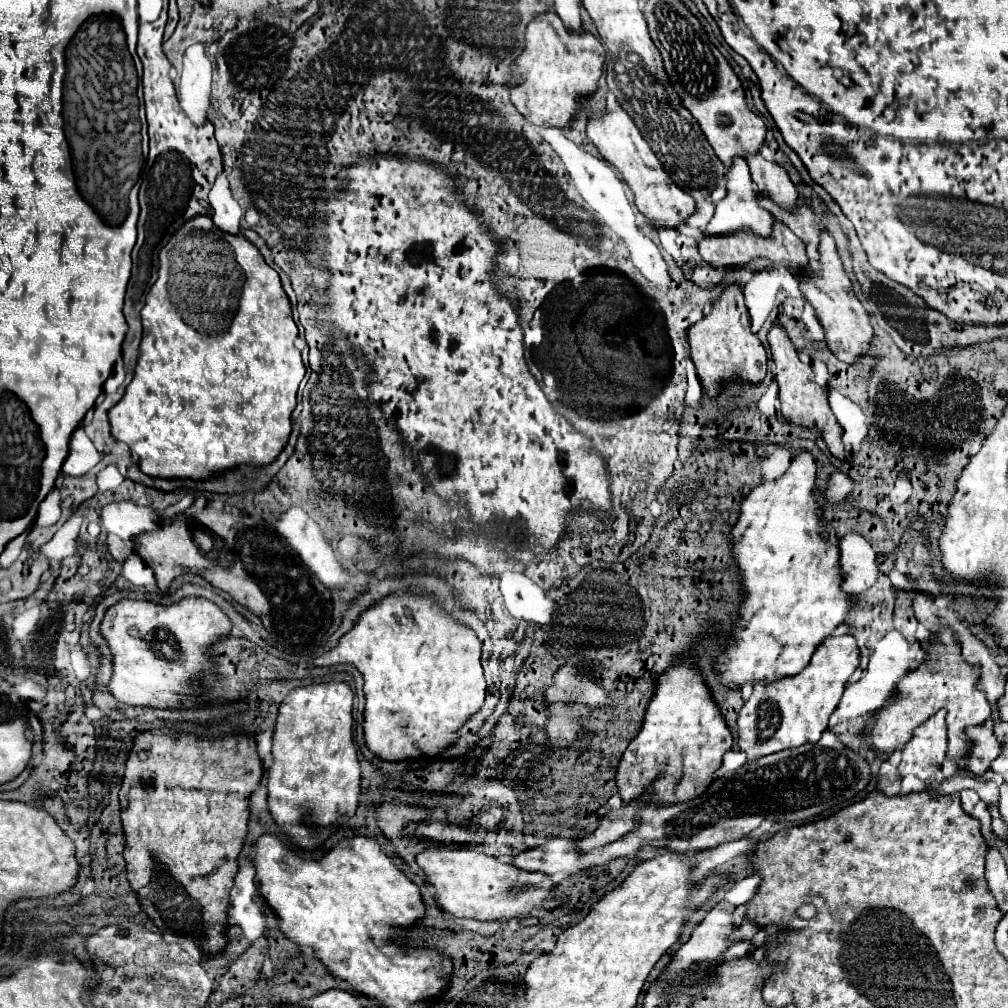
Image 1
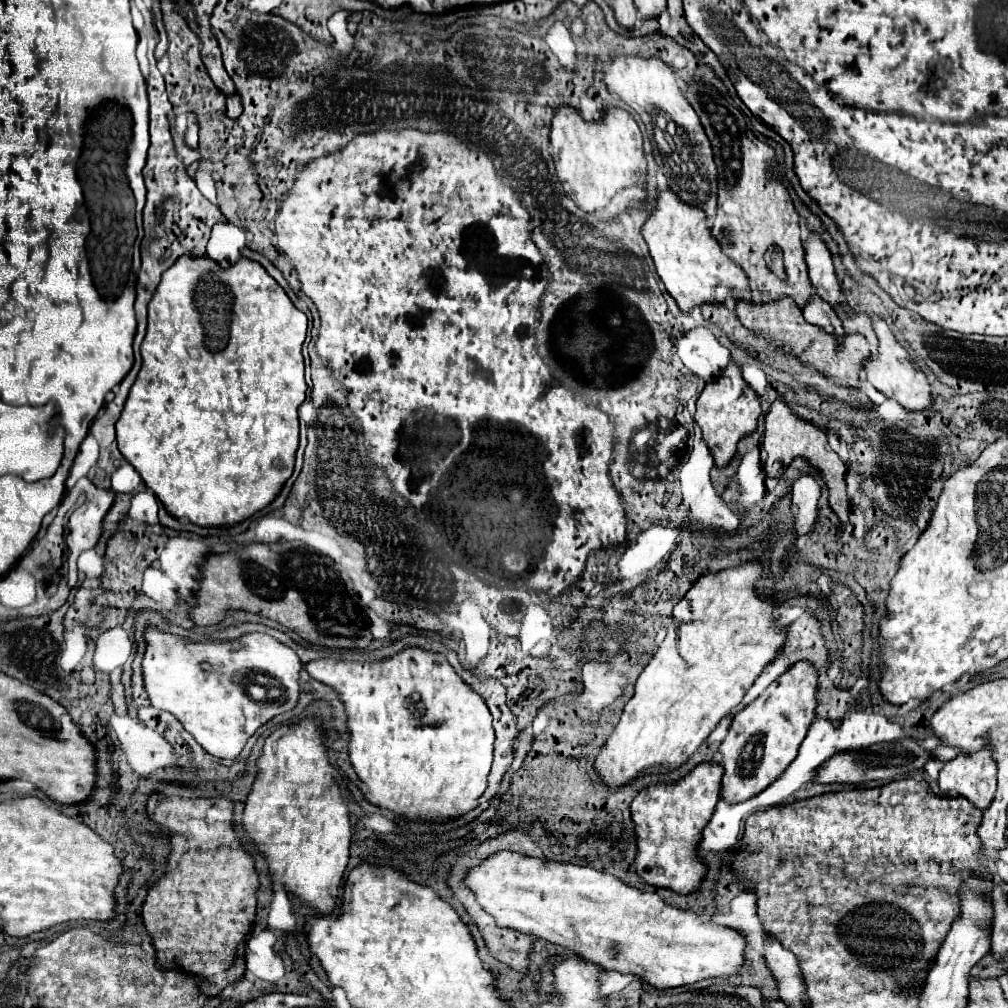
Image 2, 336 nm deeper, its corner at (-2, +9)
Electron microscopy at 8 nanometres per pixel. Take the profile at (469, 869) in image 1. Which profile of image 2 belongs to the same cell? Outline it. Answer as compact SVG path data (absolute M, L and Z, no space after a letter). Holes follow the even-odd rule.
M498 851L482 859L480 865L470 867L462 883L476 895L480 907L494 917L498 927L510 927L562 945L578 953L582 959L598 963L606 971L612 969L638 975L658 989L692 985L708 977L734 975L744 959L746 941L738 931L704 921L690 911L680 911L672 905L666 905L656 893L642 893L632 889L618 877L596 871L592 867L534 859L516 851Z

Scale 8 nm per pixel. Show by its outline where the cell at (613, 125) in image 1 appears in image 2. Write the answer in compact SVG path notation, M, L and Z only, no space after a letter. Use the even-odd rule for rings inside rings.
M670 187L658 189L658 199L656 205L648 211L648 219L642 225L642 237L650 249L650 255L656 263L656 271L666 285L666 291L676 299L678 307L682 311L690 311L690 307L700 305L700 303L724 303L726 297L730 299L750 299L752 291L748 287L748 277L742 271L740 265L732 263L724 253L720 243L712 237L712 229L708 227L706 213L694 205L684 203Z

